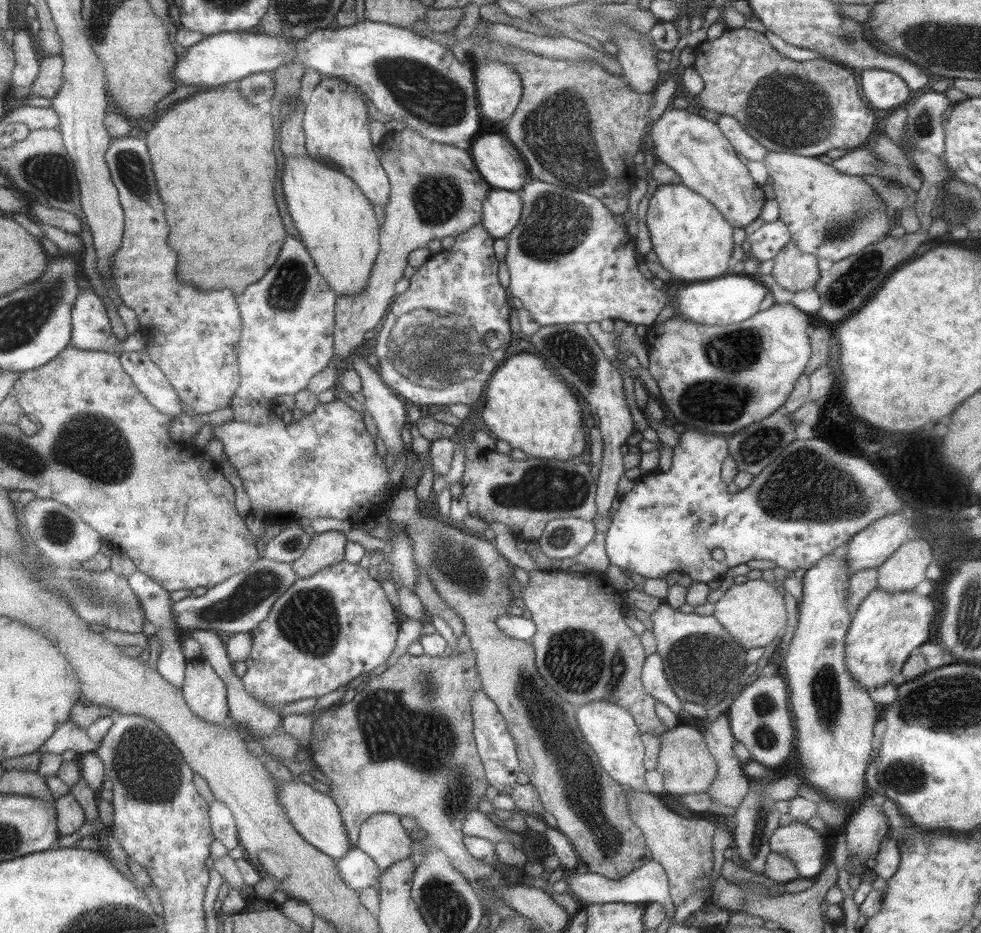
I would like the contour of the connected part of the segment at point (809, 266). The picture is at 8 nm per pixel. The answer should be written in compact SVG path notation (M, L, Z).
M791 240L778 251L773 258L772 276L782 288L792 293L800 290L815 290L815 284L820 278L818 257L802 252Z

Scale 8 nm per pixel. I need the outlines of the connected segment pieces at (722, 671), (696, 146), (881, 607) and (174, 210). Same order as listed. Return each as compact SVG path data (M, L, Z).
M662 601L651 614L651 620L658 642L657 653L662 657L666 678L678 698L683 703L691 701L706 708L726 702L728 710L748 665L745 663L747 650L733 640L713 614L682 613Z
M669 106L651 125L652 152L656 162L662 162L682 177L682 184L709 200L733 228L745 228L758 218L764 203L762 185L750 174L748 167L738 159L731 142L720 127L707 120L703 113L688 113L685 109Z
M874 589L857 606L846 634L845 659L848 670L866 690L885 685L900 674L912 650L930 638L936 602L930 595L912 591Z
M224 84L218 87L202 89L187 99L173 103L148 128L143 130L143 135L148 144L151 162L154 164L155 179L158 180L158 188L160 188L158 192L160 192L160 198L164 200L166 218L168 218L168 224L170 224L170 230L172 230L168 242L178 252L178 258L180 258L180 262L177 262L178 276L184 282L190 280L192 284L200 286L202 290L230 288L234 294L242 294L244 286L250 286L250 284L258 282L258 278L262 278L264 272L276 262L276 256L280 254L280 248L284 244L282 240L288 236L286 228L282 224L282 218L278 214L276 200L274 200L274 182L276 182L276 166L278 166L276 154L274 154L274 142L277 139L277 132L275 131L274 119L270 111L248 102L240 94L238 86L230 88L228 84Z

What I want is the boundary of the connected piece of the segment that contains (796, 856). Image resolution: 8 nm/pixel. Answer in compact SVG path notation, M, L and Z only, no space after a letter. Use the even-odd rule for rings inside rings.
M802 822L779 827L771 834L772 851L784 853L791 858L801 878L815 878L826 862L826 836L818 834Z

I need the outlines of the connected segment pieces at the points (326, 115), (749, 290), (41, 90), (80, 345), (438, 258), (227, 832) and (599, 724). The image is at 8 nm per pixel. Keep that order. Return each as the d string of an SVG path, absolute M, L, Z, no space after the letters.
M322 76L322 81L312 97L305 104L303 127L305 146L310 156L334 162L342 172L351 178L374 205L385 207L391 193L388 175L374 152L367 97L354 84L343 78Z
M728 274L722 278L713 278L706 282L694 282L688 288L680 288L676 294L670 294L670 300L675 302L677 314L685 316L700 324L710 326L726 326L748 320L760 311L760 304L770 290L747 274Z
M41 56L39 60L38 78L32 82L30 88L22 90L22 88L11 88L10 94L28 97L29 95L42 96L44 98L52 98L58 94L60 86L62 86L62 69L64 59L61 56Z
M94 289L80 290L80 295L74 303L72 309L72 332L71 332L71 345L78 350L98 350L100 352L108 352L110 354L121 354L128 351L146 351L147 338L141 333L140 330L128 335L125 340L119 341L114 332L110 319L106 313L107 308L104 301L95 294Z
M480 222L466 232L455 237L454 246L450 249L443 249L441 252L432 254L431 257L422 265L416 268L415 275L412 275L411 283L406 292L397 295L393 302L389 305L388 312L380 322L378 334L376 335L376 347L373 354L379 360L380 376L382 380L391 389L396 391L396 394L408 404L421 406L437 405L447 407L450 404L467 404L473 405L478 400L484 386L489 382L494 371L500 366L500 362L504 362L506 358L506 348L512 340L512 330L510 329L510 311L512 303L507 288L504 288L498 281L498 264L493 247L495 238L485 229L485 226Z
M219 800L209 804L209 817L216 841L220 841L229 851L239 844L239 834L232 811Z
M602 699L578 706L576 718L586 742L596 753L602 769L624 787L649 792L644 768L645 746L635 718L623 706Z

